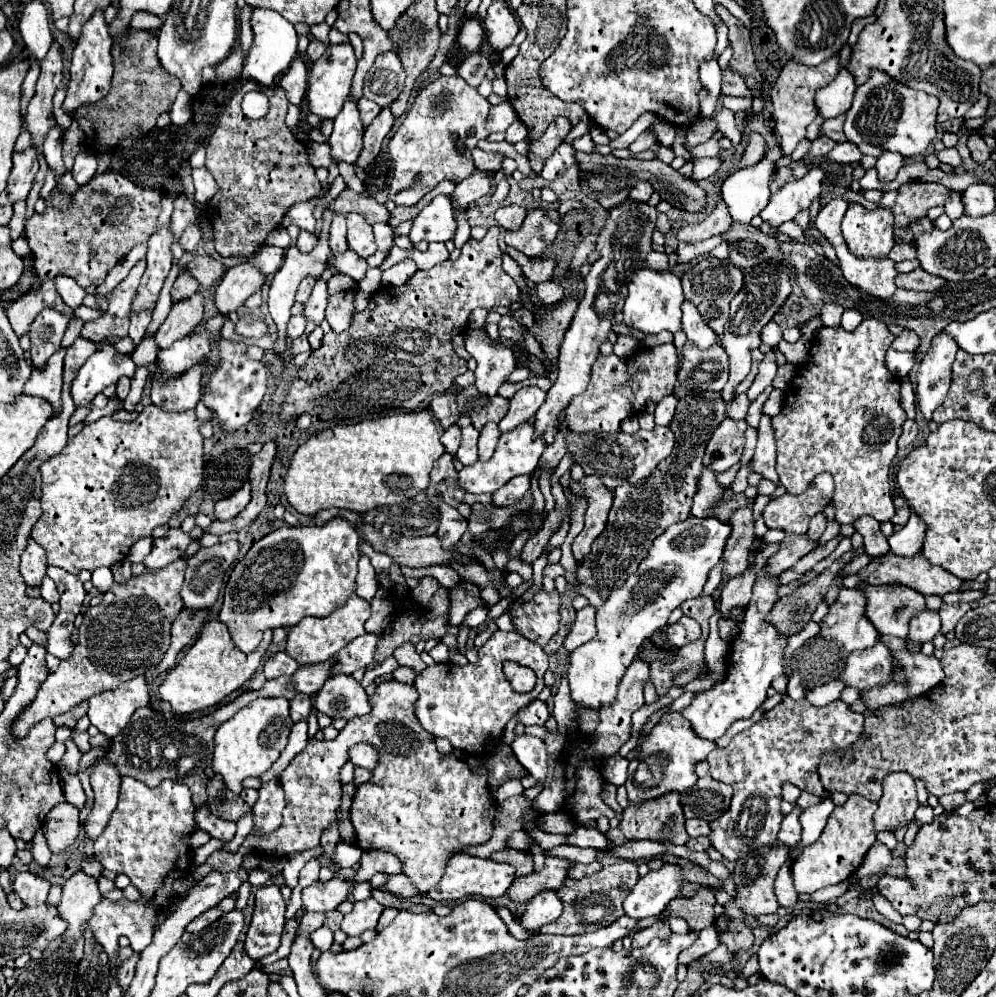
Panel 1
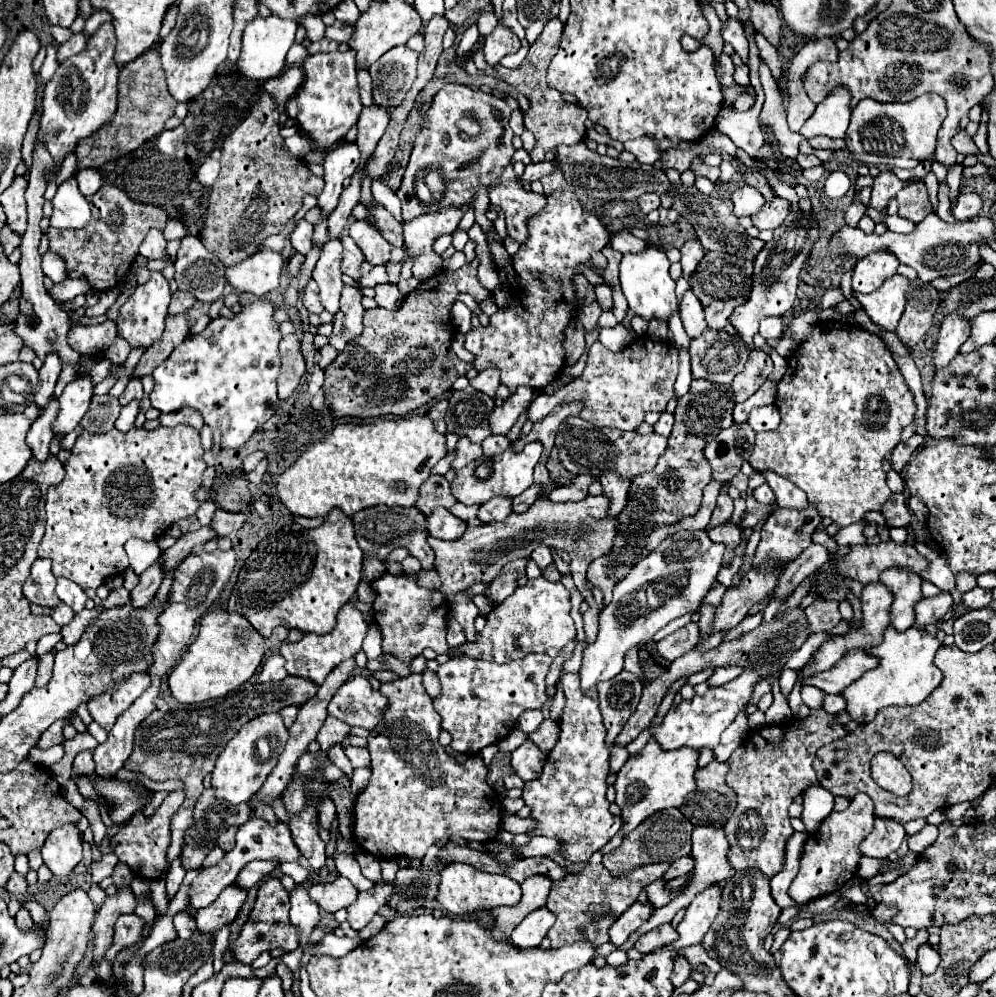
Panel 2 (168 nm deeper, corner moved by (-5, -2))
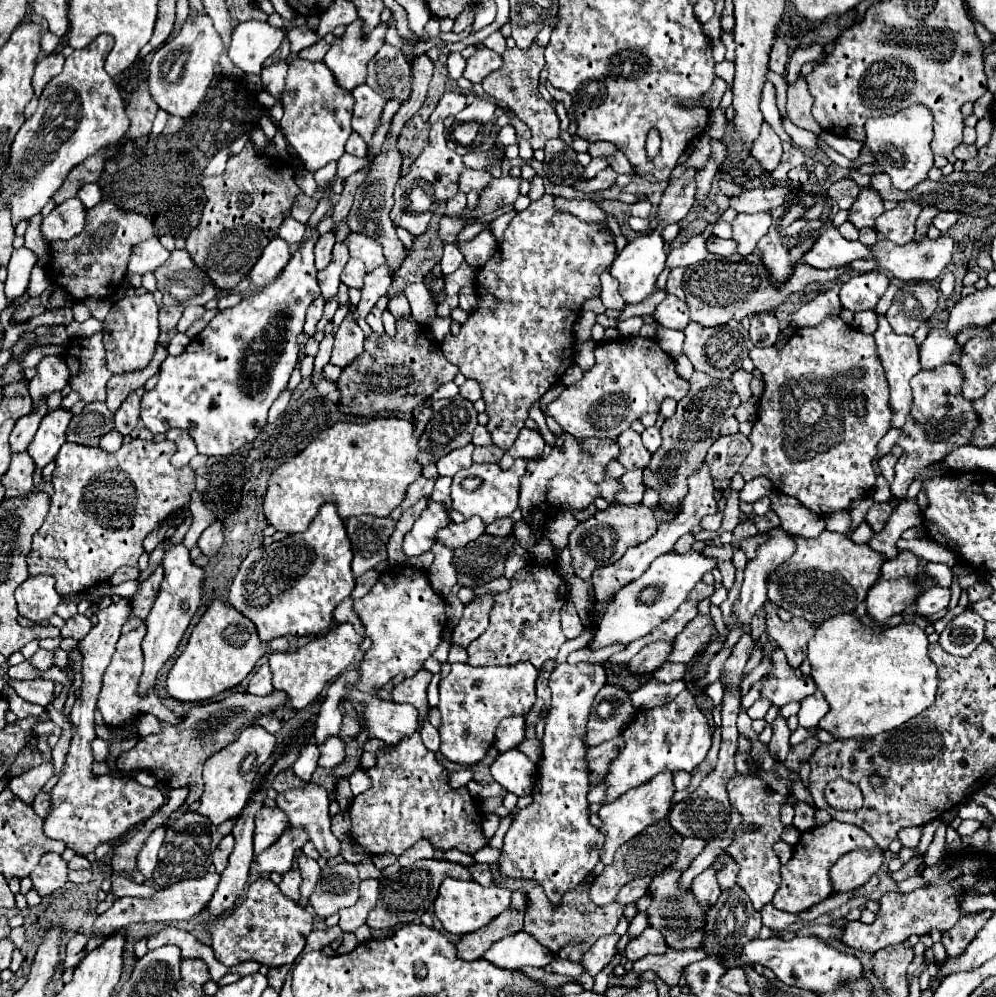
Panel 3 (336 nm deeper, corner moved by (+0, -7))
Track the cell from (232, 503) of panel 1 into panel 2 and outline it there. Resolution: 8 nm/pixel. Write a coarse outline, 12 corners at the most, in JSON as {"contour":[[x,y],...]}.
{"contour":[[217,508],[211,526],[219,536],[231,536],[247,520],[243,512]]}

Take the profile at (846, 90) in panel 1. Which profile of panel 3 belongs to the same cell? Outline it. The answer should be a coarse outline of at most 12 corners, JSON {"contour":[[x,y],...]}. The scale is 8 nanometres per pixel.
{"contour":[[772,81],[764,83],[760,111],[781,141],[791,143],[782,127]]}

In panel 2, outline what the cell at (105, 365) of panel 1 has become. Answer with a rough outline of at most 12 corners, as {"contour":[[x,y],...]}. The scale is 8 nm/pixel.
{"contour":[[79,376],[59,396],[55,434],[69,434],[85,416],[95,384]]}

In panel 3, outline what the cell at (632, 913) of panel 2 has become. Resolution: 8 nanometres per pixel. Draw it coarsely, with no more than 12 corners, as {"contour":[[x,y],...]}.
{"contour":[[604,935],[580,959],[596,977],[616,955],[620,935]]}

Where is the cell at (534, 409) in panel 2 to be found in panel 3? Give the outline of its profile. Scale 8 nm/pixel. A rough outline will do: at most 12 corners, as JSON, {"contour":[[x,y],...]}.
{"contour":[[656,339],[598,343],[550,403],[578,439],[616,439],[690,383]]}

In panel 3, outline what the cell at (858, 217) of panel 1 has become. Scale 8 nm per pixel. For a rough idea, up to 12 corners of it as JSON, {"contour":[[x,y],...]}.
{"contour":[[882,273],[846,281],[840,303],[852,313],[874,309],[888,287]]}

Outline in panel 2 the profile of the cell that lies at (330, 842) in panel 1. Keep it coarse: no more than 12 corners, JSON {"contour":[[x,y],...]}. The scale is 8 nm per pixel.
{"contour":[[331,798],[319,804],[319,822],[331,830],[335,804]]}

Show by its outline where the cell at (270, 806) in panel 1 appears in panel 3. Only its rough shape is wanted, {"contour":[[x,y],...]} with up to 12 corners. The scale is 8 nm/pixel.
{"contour":[[208,873],[160,889],[154,897],[120,897],[92,935],[144,921],[198,915],[220,875]]}

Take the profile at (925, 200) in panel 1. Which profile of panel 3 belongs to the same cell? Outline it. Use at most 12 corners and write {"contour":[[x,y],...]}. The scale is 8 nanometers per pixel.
{"contour":[[902,201],[882,213],[874,229],[898,245],[914,239],[922,207]]}

